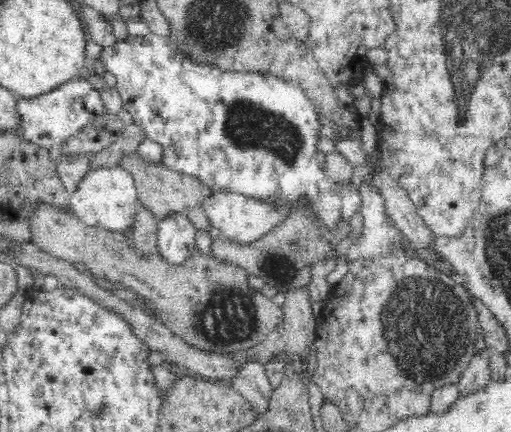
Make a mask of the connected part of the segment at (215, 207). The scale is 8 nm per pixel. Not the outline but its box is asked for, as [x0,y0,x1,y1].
[203,191,292,243]

